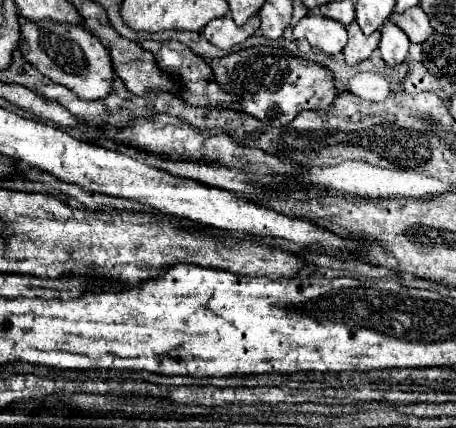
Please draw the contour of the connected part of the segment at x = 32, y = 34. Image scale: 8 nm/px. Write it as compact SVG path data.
M24 17L20 19L20 27L20 51L32 65L36 65L36 69L40 69L40 73L72 89L84 101L104 99L110 95L114 83L114 67L108 49L100 43L98 37L94 37L82 25L54 25L52 21L32 23Z

